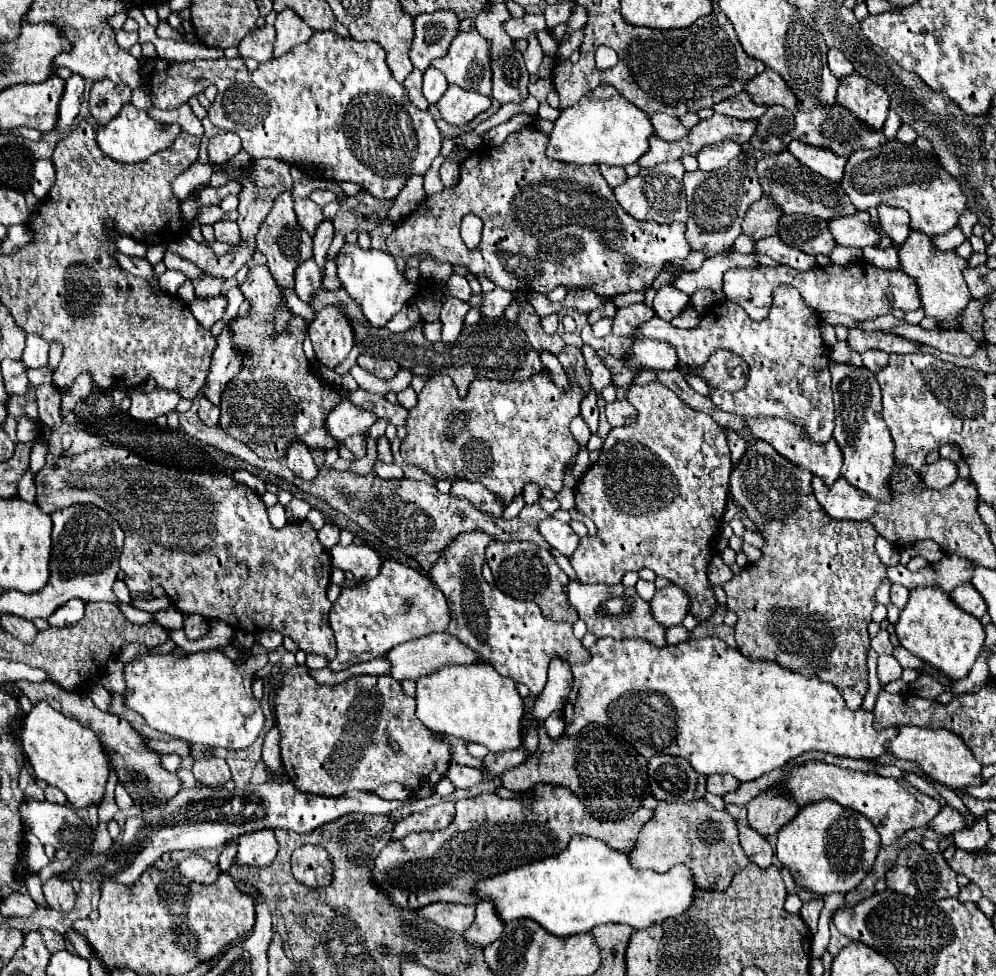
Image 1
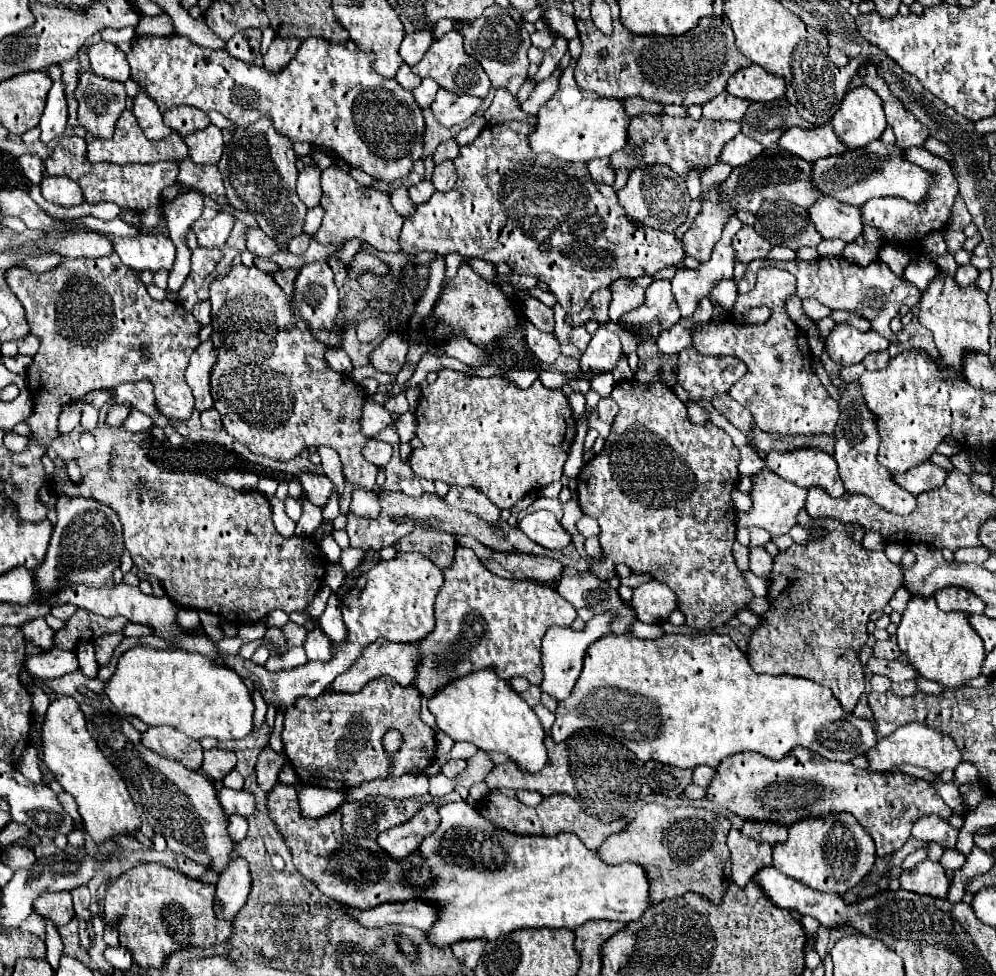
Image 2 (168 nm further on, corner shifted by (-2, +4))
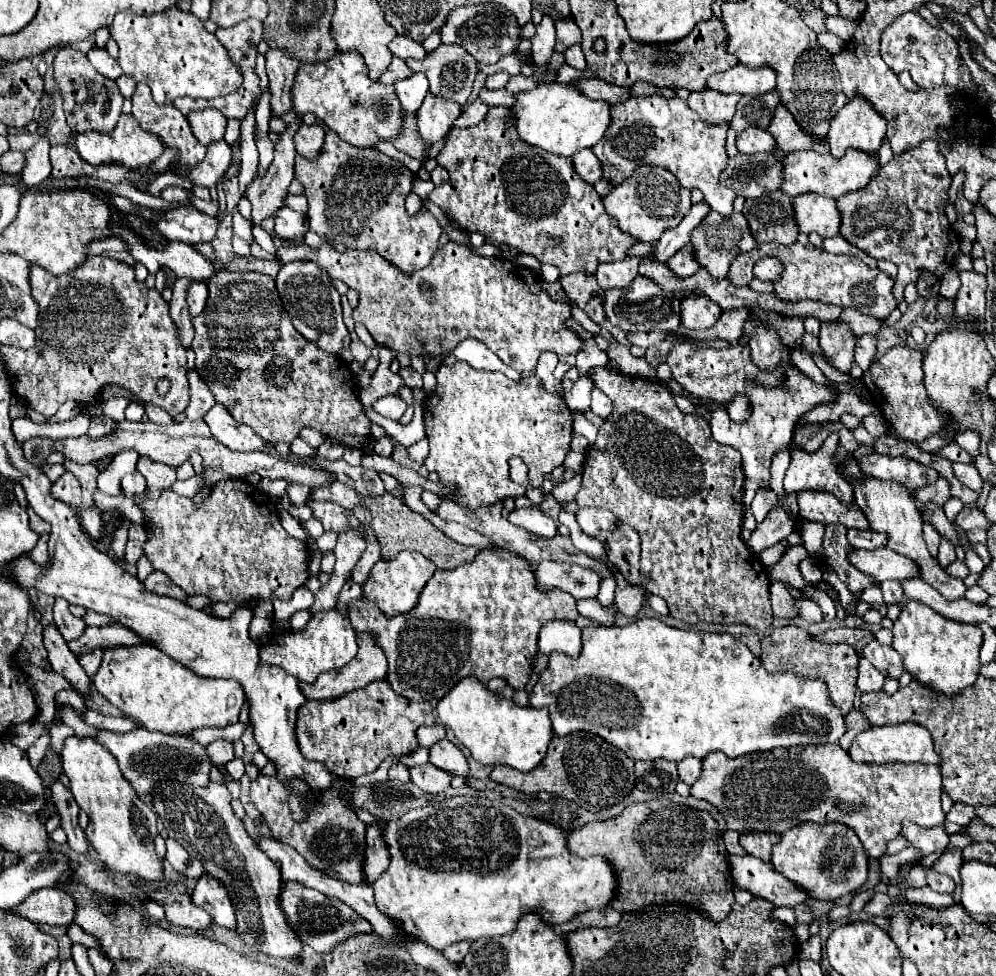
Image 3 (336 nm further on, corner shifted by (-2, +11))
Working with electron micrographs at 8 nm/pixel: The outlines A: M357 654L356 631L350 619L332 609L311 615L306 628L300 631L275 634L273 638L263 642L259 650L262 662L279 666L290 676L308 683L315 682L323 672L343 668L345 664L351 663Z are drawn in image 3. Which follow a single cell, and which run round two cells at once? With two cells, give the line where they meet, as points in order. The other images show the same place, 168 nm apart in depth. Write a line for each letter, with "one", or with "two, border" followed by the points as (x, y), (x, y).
A: one

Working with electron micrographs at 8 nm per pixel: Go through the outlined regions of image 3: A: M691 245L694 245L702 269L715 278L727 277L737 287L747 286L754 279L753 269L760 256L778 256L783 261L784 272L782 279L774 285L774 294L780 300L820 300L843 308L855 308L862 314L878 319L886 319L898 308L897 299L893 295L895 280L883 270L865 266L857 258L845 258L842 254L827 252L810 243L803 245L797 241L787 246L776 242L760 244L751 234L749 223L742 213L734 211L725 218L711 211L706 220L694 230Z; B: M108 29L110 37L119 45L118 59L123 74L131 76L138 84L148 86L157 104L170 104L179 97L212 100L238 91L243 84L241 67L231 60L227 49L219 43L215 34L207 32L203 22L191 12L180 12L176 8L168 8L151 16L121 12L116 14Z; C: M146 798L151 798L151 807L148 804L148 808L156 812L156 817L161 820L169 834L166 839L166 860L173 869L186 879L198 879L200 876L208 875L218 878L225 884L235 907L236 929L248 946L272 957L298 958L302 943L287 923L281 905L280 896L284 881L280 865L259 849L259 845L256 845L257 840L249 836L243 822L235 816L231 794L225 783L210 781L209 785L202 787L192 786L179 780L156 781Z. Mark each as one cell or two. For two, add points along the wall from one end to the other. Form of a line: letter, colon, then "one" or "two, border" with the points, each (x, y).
A: two, border (758, 243), (753, 249), (743, 251), (730, 264), (727, 276)
B: one
C: two, border (168, 838), (174, 839), (184, 848), (202, 866), (206, 874)

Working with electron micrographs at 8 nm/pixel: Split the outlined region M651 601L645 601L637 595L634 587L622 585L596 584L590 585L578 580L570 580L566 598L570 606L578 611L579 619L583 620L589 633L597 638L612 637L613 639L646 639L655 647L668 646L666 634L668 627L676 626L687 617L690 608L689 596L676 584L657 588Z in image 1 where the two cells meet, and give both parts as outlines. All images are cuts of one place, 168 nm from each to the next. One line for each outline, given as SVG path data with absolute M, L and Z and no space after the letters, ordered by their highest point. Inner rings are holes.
M570 580L566 598L570 606L578 611L579 619L583 620L589 633L597 638L612 637L613 639L646 639L655 647L668 646L666 634L667 627L658 623L651 614L650 602L641 599L634 587L622 585L596 584L590 585L578 580Z
M676 584L656 590L650 601L650 610L654 619L667 628L681 624L689 613L689 596Z

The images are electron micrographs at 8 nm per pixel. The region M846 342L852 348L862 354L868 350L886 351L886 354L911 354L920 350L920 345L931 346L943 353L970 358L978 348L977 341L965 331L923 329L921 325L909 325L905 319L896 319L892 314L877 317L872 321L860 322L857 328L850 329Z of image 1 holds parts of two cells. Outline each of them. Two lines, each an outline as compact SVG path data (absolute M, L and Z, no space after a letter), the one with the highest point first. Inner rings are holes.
M892 314L877 317L872 321L860 322L858 329L865 331L885 331L901 338L913 340L920 345L931 346L943 353L970 358L978 348L977 341L965 331L923 329L921 325L909 325L905 319L896 319Z
M850 329L846 342L860 354L868 350L886 351L886 354L911 354L920 350L920 343L879 330Z

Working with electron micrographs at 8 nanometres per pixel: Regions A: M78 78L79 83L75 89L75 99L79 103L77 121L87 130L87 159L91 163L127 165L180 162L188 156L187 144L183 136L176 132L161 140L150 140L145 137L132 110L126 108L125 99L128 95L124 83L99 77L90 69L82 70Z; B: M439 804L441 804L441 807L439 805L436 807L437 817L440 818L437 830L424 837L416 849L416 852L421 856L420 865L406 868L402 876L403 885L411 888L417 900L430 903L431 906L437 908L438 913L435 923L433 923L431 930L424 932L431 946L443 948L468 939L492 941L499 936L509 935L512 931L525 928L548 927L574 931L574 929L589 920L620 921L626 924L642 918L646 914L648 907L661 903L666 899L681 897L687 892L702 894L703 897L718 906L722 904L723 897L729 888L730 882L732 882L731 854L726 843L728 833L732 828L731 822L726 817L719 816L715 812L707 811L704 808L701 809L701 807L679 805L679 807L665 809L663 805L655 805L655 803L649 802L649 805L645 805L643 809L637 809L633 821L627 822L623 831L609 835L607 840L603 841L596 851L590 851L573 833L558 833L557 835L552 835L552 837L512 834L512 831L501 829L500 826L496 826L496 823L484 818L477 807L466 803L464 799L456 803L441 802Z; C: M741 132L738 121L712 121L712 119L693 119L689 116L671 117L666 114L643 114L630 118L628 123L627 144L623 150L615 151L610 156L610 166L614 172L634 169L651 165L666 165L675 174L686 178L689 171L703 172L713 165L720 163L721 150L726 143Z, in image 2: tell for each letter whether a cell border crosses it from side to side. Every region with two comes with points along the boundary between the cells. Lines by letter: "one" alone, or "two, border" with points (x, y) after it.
A: two, border (125, 107), (116, 120), (114, 131), (109, 137), (89, 137)
B: two, border (596, 851), (604, 862), (636, 862), (646, 873), (649, 882), (649, 901), (652, 904)
C: one

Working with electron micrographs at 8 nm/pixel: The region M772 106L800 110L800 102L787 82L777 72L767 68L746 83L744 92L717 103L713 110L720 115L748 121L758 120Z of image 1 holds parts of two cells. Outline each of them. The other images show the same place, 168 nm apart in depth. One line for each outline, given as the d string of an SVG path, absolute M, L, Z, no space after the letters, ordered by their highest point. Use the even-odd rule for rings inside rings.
M767 68L746 83L744 92L761 106L783 106L793 111L800 110L800 102L787 82L777 72Z
M742 92L740 95L735 95L721 101L721 103L717 103L717 105L713 106L713 110L720 115L728 115L728 117L748 121L758 120L768 111L768 106L754 103L746 92Z

